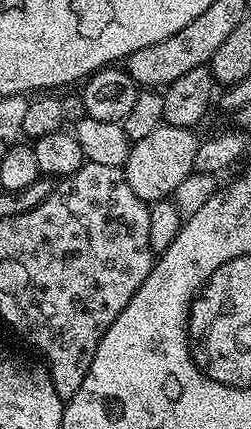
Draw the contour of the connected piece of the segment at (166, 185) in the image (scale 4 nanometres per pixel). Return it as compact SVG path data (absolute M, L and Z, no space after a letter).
M163 123L157 129L153 129L153 133L132 142L129 157L122 166L123 176L129 181L129 189L133 189L133 193L137 193L137 197L141 197L144 203L150 205L159 200L170 200L175 194L177 185L181 185L181 181L185 181L195 171L197 149L201 142L200 136L195 136L195 133L190 127Z

